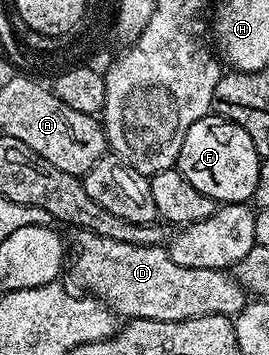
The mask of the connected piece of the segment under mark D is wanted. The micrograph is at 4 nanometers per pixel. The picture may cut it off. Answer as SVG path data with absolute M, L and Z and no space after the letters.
M76 231L75 272L87 283L86 291L98 298L123 318L133 320L188 320L198 316L238 316L248 303L248 293L235 281L230 271L210 268L179 268L170 251L163 246L137 246L133 242L117 242L114 238L101 238L101 234Z

